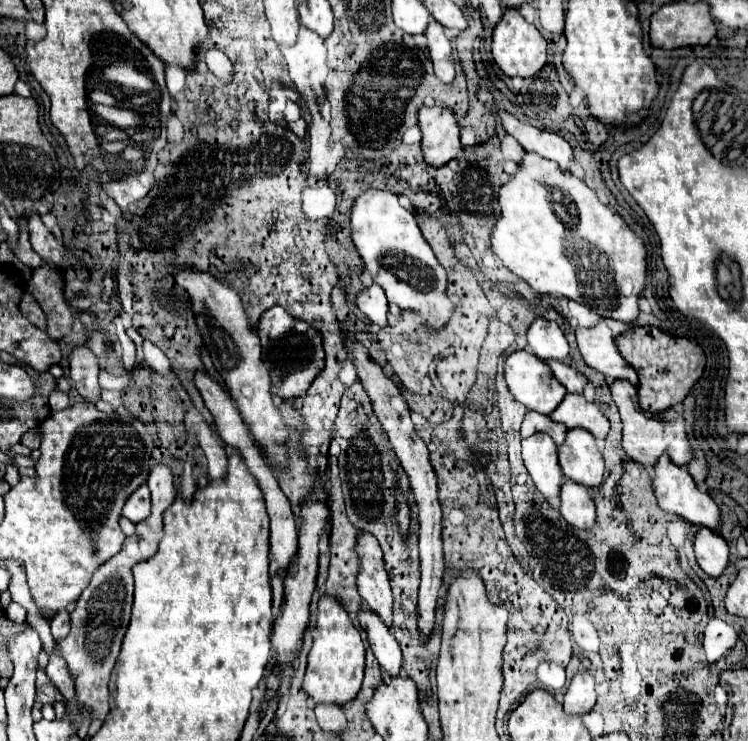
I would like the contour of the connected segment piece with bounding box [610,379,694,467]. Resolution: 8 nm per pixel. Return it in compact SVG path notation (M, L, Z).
M618 379L610 385L612 391L612 399L618 405L624 429L622 429L622 447L624 451L638 461L644 467L654 467L656 461L660 459L660 455L668 455L672 459L674 465L678 467L686 467L692 459L694 459L694 449L690 445L690 439L686 435L686 425L684 425L684 417L680 413L678 407L668 409L662 417L658 415L650 415L646 411L640 409L638 403L638 393L636 387L624 379Z

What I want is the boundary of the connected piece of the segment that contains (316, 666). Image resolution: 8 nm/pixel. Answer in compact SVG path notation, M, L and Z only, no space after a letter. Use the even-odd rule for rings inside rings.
M328 595L320 597L316 629L318 629L318 635L308 653L308 669L306 669L302 687L316 703L344 705L346 701L352 701L356 697L356 693L360 691L362 679L364 679L362 635L352 625L352 619L350 619L346 607L342 607L340 601L328 597Z

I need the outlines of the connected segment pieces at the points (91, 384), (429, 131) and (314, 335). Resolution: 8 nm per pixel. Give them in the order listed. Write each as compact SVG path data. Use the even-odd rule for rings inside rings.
M72 345L70 351L70 379L76 391L90 403L100 399L98 387L98 357L84 345Z
M442 105L422 107L418 111L418 125L424 135L422 137L424 159L430 165L442 167L450 159L456 159L456 155L462 151L460 129L452 109Z
M274 305L272 309L262 313L256 331L262 341L262 359L272 377L272 393L284 399L304 395L310 383L314 381L314 377L324 367L324 353L322 353L318 331L310 323L292 317L280 305Z

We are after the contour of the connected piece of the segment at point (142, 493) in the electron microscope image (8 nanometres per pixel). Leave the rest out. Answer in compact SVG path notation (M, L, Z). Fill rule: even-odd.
M142 485L128 497L128 501L122 509L122 515L126 519L130 519L132 523L140 523L148 517L148 513L150 513L150 489L146 485Z

